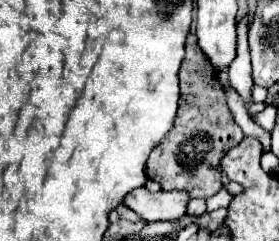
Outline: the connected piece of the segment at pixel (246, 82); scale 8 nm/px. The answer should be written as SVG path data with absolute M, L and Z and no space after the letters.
M243 16L239 20L239 24L237 24L239 42L237 42L237 56L231 62L231 66L229 66L229 80L231 80L231 86L245 100L247 112L253 116L255 112L261 112L263 110L263 104L253 104L251 102L251 86L253 86L253 80L251 80L251 62L249 62L249 46L247 46L247 30L249 30L249 24L251 24L251 16Z

